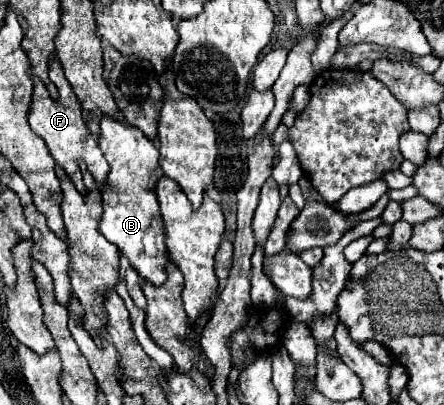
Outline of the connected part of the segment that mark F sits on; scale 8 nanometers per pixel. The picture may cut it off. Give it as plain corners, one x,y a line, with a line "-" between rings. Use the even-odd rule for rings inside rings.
51,59
49,61
49,79
55,83
57,91
59,91
59,99
53,101
49,97
49,91
45,89
45,85
33,75
33,95
31,95
31,107
29,107
29,125
31,125
31,131
35,131
35,135
39,135
45,145
49,147
53,159
63,167
63,171
69,175
69,179
73,181
73,185
77,187
79,193
87,195
87,189
83,185
83,177
81,177
81,169
79,169
79,159
87,163
87,169
89,173
95,177
95,181
101,185
105,183
107,179
107,173
109,173
109,163
107,159
103,157
103,153
99,151
99,145
97,145
97,139
89,133
83,117
81,117
81,105
71,89
71,85
67,83
65,75
63,75
63,69
61,69
61,63
57,59

